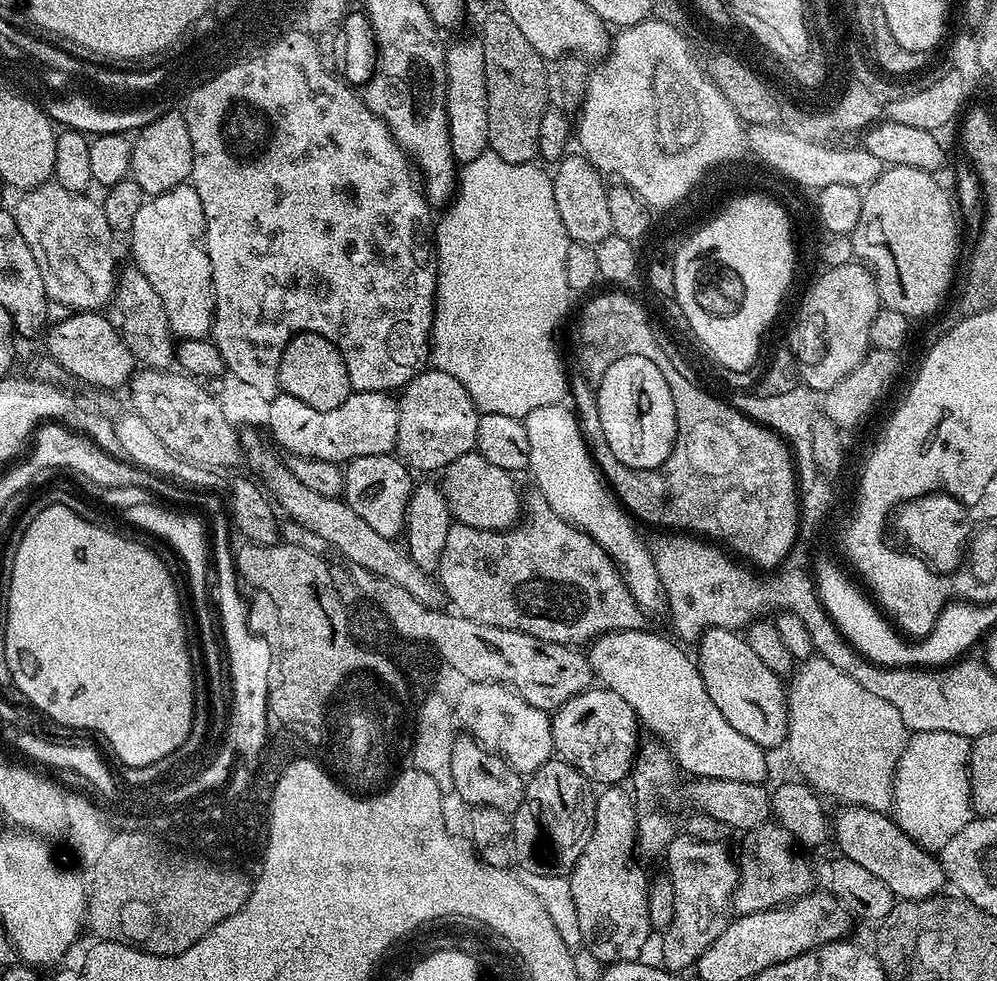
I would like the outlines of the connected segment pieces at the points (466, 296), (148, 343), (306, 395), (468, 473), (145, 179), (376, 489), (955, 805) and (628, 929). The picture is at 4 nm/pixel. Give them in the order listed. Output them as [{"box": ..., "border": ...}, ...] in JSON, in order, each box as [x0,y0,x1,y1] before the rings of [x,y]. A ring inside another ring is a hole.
[{"box":[430,150,570,417],"border":[[[491,150],[482,153],[478,158],[474,158],[474,162],[463,165],[458,172],[458,187],[451,197],[450,203],[443,209],[444,217],[439,217],[438,223],[434,228],[434,243],[436,246],[436,312],[432,315],[432,339],[430,341],[430,364],[431,367],[442,370],[446,374],[450,374],[454,378],[458,378],[458,382],[462,382],[462,386],[466,386],[466,390],[470,394],[470,398],[476,403],[481,413],[489,412],[490,414],[510,414],[511,416],[525,417],[530,414],[530,410],[538,410],[538,406],[550,406],[551,404],[561,403],[569,395],[569,373],[566,371],[566,360],[556,349],[556,327],[564,320],[564,315],[568,312],[568,299],[570,293],[568,283],[566,282],[566,250],[569,246],[568,235],[566,234],[566,226],[562,226],[562,217],[558,214],[558,205],[554,203],[554,186],[552,185],[552,177],[546,171],[536,168],[535,163],[531,164],[515,164],[514,162],[506,162],[506,158],[498,158],[498,154],[494,154]]]},{"box":[114,264,175,371],"border":[[[129,264],[116,276],[114,290],[115,303],[118,302],[120,318],[118,326],[121,336],[134,355],[136,362],[144,368],[162,369],[167,371],[175,363],[175,339],[174,333],[166,318],[166,310],[162,305],[162,298],[151,285],[150,280],[142,274],[139,267]]]},{"box":[278,332,353,411],"border":[[[299,332],[292,336],[282,352],[278,380],[283,395],[298,398],[299,401],[306,402],[306,406],[319,411],[334,410],[353,392],[341,352],[329,339],[313,332]]]},{"box":[442,450,522,532],"border":[[[473,450],[454,458],[450,466],[443,469],[444,484],[442,491],[455,523],[465,524],[478,530],[491,532],[505,531],[517,523],[522,516],[522,496],[516,489],[513,473],[502,470],[502,466],[493,466],[486,462],[479,451]]]},{"box":[130,110,194,198],"border":[[[167,110],[156,121],[135,133],[130,178],[142,186],[145,197],[151,198],[185,183],[192,175],[193,162],[194,150],[190,146],[190,130],[186,130],[183,111]]]},{"box":[344,454,414,538],"border":[[[366,454],[348,461],[344,468],[344,503],[358,514],[382,538],[396,538],[405,531],[408,503],[412,497],[414,476],[396,454]]]},{"box":[894,730,974,850],"border":[[[930,730],[909,735],[904,755],[894,777],[894,819],[896,825],[918,846],[939,850],[974,819],[972,787],[968,781],[968,755],[972,753],[969,737],[950,734],[946,730]]]},{"box":[568,786,654,962],"border":[[[604,786],[599,789],[592,833],[568,876],[570,894],[574,894],[574,910],[578,910],[583,947],[588,947],[593,958],[603,962],[640,960],[648,944],[648,935],[654,932],[648,909],[650,877],[636,861],[638,808],[635,806],[627,787]]]}]

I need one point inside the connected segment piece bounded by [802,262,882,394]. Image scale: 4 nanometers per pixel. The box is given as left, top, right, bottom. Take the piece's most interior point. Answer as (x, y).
(847, 296)

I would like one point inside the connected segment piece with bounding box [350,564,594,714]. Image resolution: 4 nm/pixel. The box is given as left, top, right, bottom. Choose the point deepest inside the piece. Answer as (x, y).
(546, 674)

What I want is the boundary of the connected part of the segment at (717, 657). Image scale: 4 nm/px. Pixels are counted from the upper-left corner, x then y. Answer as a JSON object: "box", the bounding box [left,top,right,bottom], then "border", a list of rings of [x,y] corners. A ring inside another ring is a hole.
{"box":[694,628,788,750],"border":[[[707,628],[698,641],[700,649],[694,652],[700,667],[706,694],[718,706],[718,711],[738,734],[750,738],[759,748],[773,750],[788,738],[788,693],[781,677],[765,666],[750,650],[747,639],[731,628]]]}

